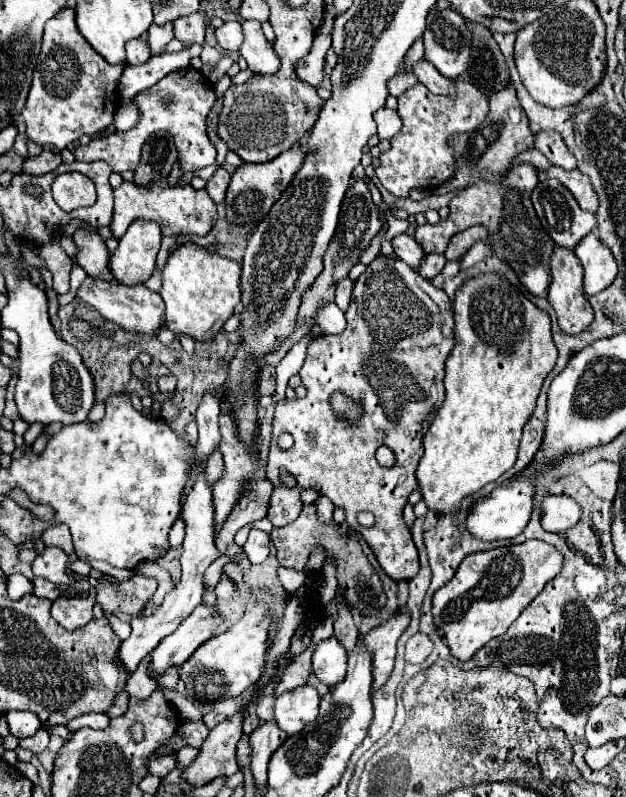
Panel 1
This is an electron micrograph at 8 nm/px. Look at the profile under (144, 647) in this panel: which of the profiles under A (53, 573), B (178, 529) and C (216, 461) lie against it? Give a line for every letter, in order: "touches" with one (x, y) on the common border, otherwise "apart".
A: apart
B: touches (184, 529)
C: touches (206, 479)

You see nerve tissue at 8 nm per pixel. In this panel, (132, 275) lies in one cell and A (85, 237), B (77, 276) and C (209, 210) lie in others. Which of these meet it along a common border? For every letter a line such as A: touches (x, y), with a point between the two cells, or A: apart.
A: touches (110, 270)
B: apart
C: touches (144, 219)

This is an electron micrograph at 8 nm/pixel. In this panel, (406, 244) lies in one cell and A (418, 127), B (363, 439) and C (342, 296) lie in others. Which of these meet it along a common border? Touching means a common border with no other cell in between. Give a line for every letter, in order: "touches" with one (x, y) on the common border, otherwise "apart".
A: apart
B: touches (406, 263)
C: apart

